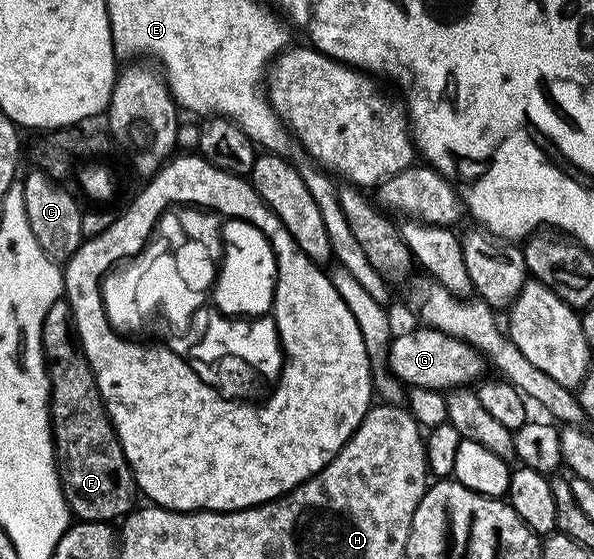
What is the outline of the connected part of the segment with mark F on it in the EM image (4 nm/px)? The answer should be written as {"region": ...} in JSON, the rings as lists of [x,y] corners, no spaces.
{"region":[[[64,299],[52,303],[44,319],[42,351],[50,374],[50,424],[62,494],[77,520],[117,522],[135,508],[134,472],[98,393],[92,367],[72,336],[70,305]]]}

